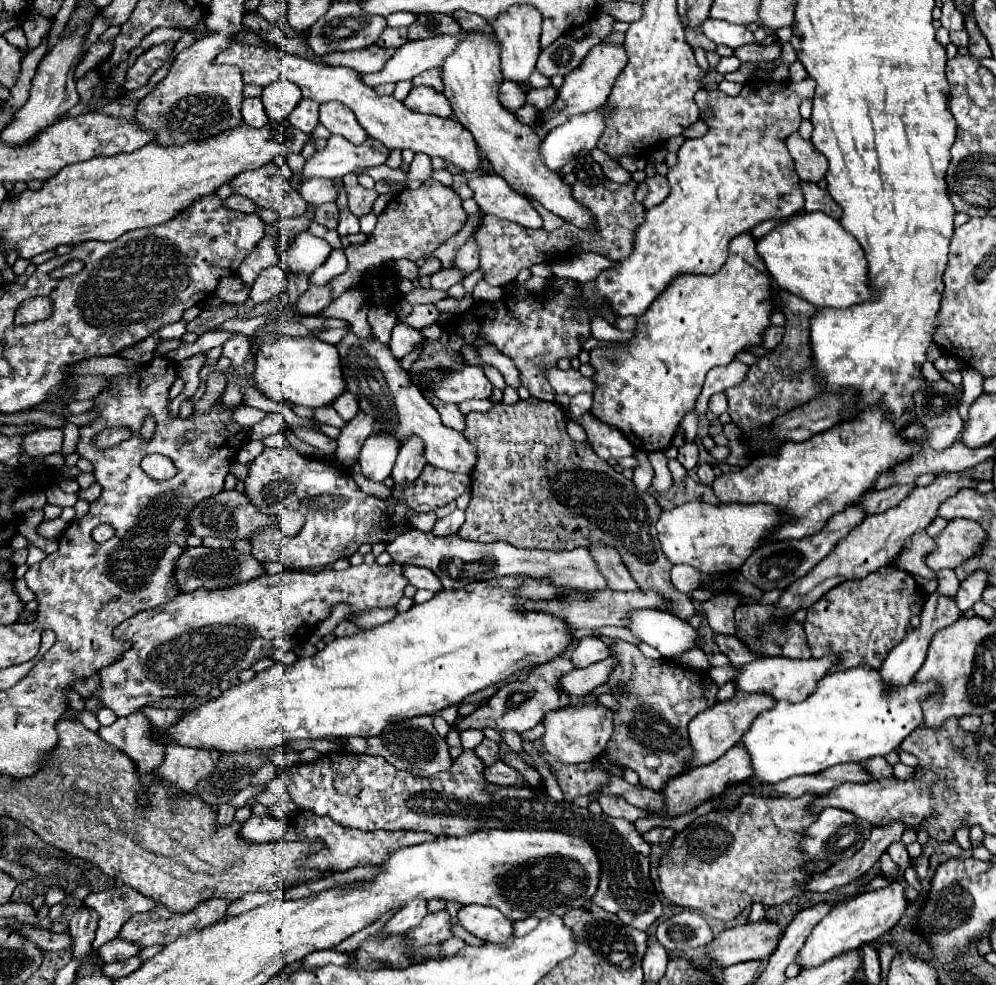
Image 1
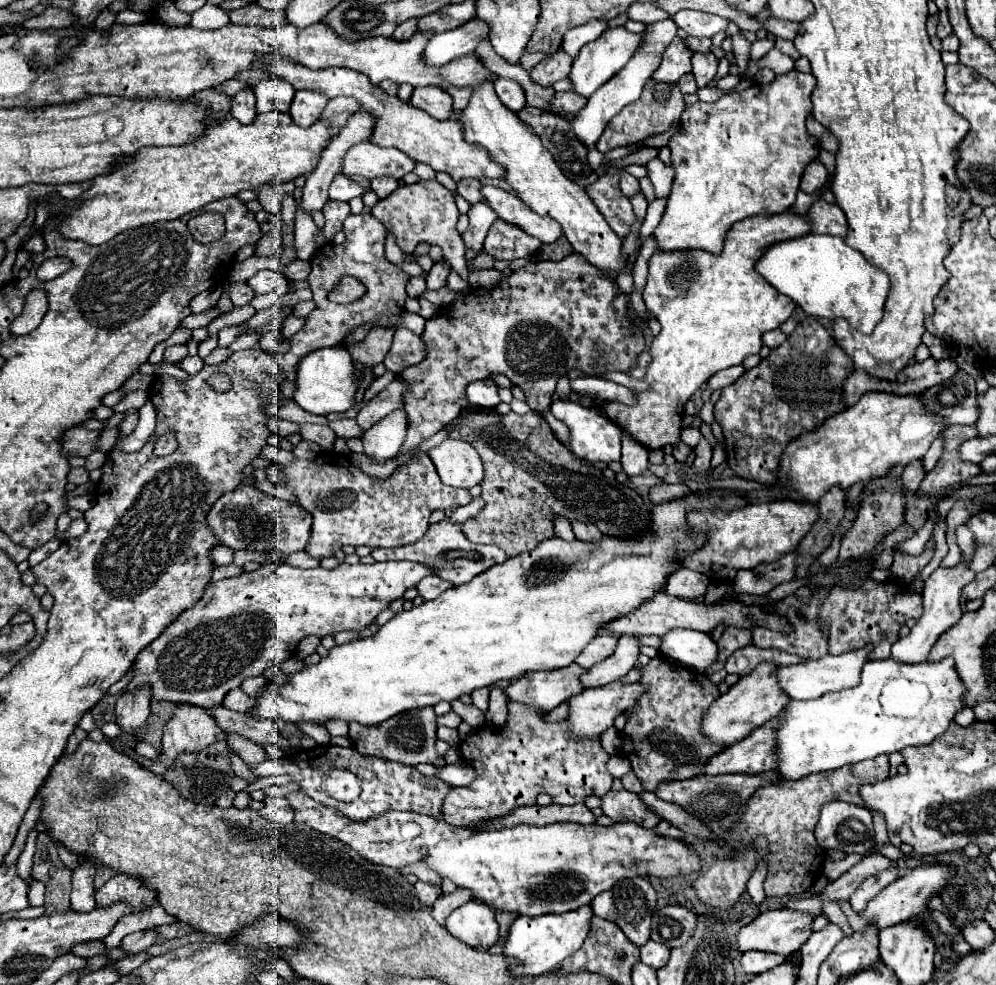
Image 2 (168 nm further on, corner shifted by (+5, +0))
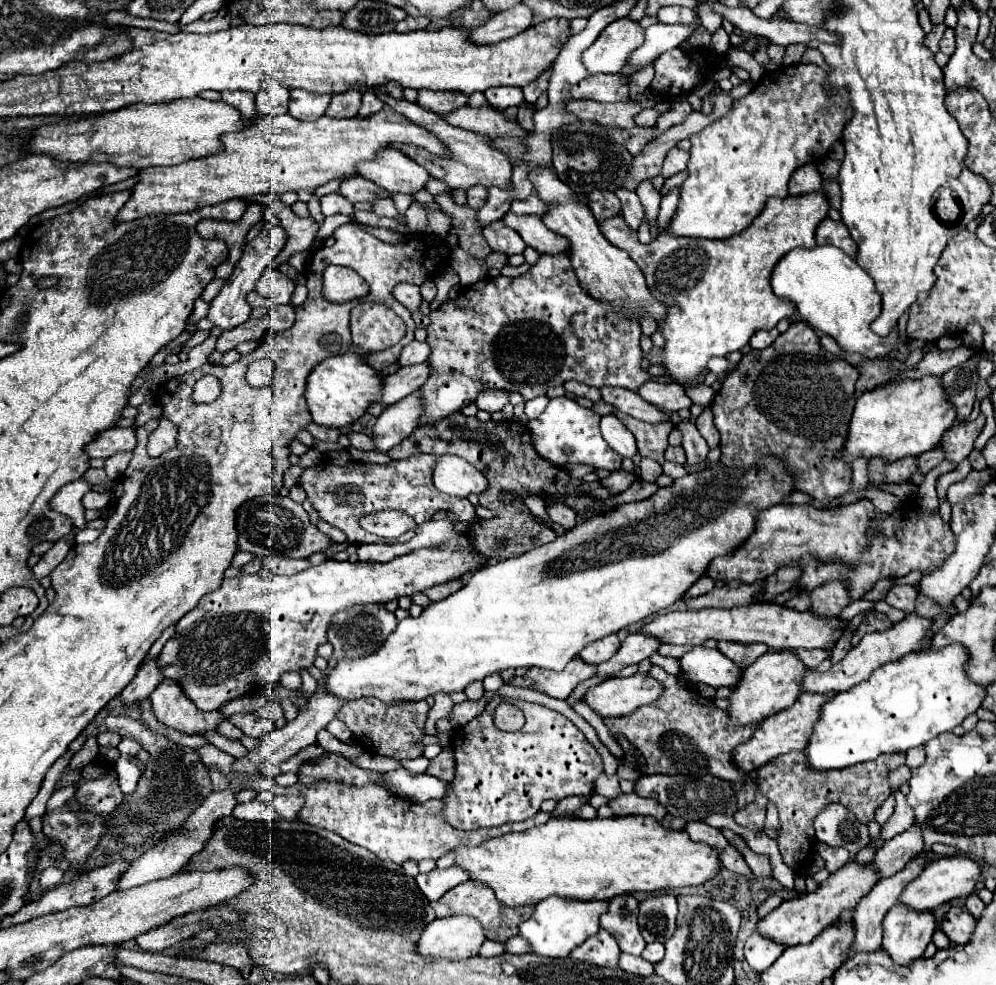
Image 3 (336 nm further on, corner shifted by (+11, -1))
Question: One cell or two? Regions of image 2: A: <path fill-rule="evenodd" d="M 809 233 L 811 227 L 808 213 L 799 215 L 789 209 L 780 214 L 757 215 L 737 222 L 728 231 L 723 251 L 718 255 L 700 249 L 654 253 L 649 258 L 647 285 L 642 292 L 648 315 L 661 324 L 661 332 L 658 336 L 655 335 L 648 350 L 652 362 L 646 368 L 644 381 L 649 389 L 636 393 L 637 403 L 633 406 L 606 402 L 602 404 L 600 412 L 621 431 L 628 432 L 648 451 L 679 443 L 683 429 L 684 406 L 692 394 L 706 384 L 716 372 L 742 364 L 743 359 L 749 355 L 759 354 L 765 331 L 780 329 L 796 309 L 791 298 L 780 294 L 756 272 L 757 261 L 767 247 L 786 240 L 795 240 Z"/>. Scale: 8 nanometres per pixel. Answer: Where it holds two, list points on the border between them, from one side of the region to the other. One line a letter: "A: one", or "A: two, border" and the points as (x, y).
A: one

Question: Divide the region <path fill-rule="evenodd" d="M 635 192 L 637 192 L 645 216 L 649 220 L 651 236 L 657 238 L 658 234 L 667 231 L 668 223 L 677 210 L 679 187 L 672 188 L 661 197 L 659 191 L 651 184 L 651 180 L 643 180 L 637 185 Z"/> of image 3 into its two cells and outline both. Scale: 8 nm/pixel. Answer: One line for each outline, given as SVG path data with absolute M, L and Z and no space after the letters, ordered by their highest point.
M643 180L642 183L637 185L635 192L637 192L645 216L647 216L647 220L649 220L651 236L657 238L658 227L656 226L656 220L660 208L659 204L661 203L661 194L654 189L651 180Z
M674 187L669 190L665 196L661 197L659 213L656 220L658 234L667 231L668 223L677 210L676 208L679 202L679 195L679 187Z

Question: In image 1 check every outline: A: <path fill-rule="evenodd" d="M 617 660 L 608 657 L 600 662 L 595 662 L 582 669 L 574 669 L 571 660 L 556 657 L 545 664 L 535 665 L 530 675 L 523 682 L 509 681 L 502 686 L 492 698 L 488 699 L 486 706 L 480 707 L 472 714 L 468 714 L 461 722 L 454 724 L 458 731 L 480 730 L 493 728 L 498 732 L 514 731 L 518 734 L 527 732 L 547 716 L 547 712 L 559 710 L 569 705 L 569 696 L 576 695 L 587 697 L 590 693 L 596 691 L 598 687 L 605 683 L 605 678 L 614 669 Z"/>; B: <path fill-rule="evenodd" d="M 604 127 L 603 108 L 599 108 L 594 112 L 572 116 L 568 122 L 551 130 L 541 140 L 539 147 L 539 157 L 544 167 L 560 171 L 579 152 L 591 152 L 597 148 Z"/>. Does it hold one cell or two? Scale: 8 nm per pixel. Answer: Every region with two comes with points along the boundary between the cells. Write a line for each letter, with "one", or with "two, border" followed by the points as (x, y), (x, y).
A: two, border (575, 669), (567, 671), (556, 681), (556, 688), (569, 695)
B: one

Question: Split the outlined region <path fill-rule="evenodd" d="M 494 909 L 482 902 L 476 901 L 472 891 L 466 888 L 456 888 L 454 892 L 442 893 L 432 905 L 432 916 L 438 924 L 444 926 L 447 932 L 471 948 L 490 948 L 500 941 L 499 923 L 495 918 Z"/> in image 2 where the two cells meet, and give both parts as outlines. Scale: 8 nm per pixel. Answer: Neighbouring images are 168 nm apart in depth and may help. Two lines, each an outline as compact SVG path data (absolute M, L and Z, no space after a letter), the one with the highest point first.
M456 888L454 892L442 893L439 899L432 905L432 916L438 924L444 926L447 917L451 915L453 910L456 910L467 902L476 901L472 891L466 888Z
M472 901L451 912L444 927L447 932L471 948L490 948L500 941L499 923L494 909Z

